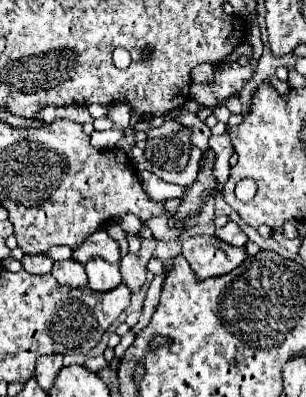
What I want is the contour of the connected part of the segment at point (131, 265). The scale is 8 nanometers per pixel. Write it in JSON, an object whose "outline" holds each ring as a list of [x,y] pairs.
{"outline":[[[138,237],[142,241],[142,247],[136,255],[126,255],[122,257],[120,261],[120,271],[122,271],[122,283],[126,287],[130,287],[132,293],[138,293],[142,283],[144,283],[144,277],[146,277],[146,263],[150,261],[150,255],[154,253],[156,249],[156,239],[150,237],[150,239],[144,239],[144,237]]]}

